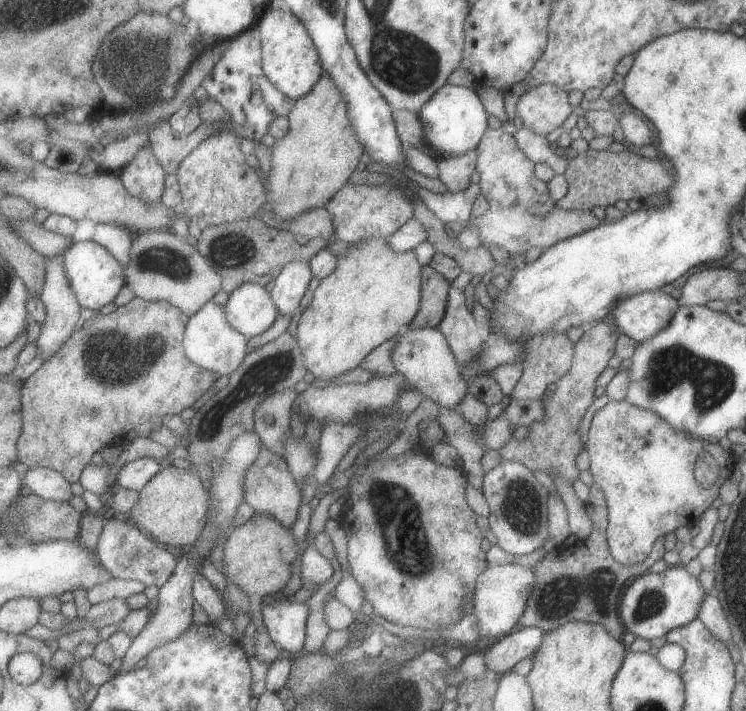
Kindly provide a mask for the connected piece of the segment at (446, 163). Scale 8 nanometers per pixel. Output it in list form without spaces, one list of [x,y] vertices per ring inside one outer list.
[[[476,149],[468,150],[460,156],[439,158],[438,178],[449,192],[464,192],[471,186],[471,176],[476,169],[476,162]]]

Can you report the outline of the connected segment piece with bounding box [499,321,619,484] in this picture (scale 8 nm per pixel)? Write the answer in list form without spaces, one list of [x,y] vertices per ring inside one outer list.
[[[600,321],[585,328],[584,335],[574,346],[572,367],[565,376],[559,376],[551,393],[542,398],[544,418],[528,425],[530,434],[524,440],[518,440],[518,448],[512,452],[499,452],[503,461],[519,461],[532,471],[548,474],[550,478],[560,476],[562,480],[574,484],[580,478],[580,469],[576,458],[585,445],[580,438],[580,422],[595,400],[595,390],[600,374],[608,367],[608,361],[615,354],[618,329]]]

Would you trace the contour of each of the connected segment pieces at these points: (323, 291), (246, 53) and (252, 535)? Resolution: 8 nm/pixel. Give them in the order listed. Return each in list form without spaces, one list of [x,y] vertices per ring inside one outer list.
[[[372,238],[372,240],[366,240],[366,242],[358,242],[352,246],[352,250],[348,252],[346,258],[340,259],[340,268],[334,272],[334,275],[328,276],[326,279],[321,280],[321,285],[315,291],[315,297],[313,298],[313,303],[304,311],[301,321],[299,322],[299,340],[302,344],[305,358],[306,366],[317,380],[336,380],[338,376],[344,376],[346,372],[350,372],[359,368],[365,358],[373,352],[376,348],[381,347],[386,340],[393,338],[398,334],[400,328],[407,328],[410,322],[417,316],[421,307],[421,285],[422,285],[422,265],[416,260],[413,251],[407,252],[394,252],[388,244],[386,244],[386,239],[382,238]]]
[[[257,26],[238,39],[229,41],[228,50],[203,84],[209,97],[218,100],[231,113],[236,132],[247,143],[264,140],[270,134],[274,120],[290,117],[298,104],[297,100],[286,96],[266,74],[261,36],[261,29]]]
[[[258,513],[250,522],[236,527],[230,534],[224,548],[224,574],[228,580],[242,586],[255,599],[283,592],[294,576],[294,564],[305,554],[300,543],[293,528],[284,526],[270,514]]]

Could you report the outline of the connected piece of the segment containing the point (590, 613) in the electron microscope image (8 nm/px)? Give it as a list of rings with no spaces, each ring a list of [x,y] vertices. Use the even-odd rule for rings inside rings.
[[[595,483],[591,487],[586,509],[594,528],[592,534],[581,542],[580,549],[573,550],[574,558],[566,550],[552,550],[548,551],[536,566],[530,566],[530,570],[536,576],[536,582],[532,594],[526,600],[526,610],[518,622],[518,628],[535,627],[546,633],[574,620],[580,620],[600,624],[614,639],[623,637],[625,630],[619,616],[621,597],[631,580],[650,572],[651,567],[664,558],[666,536],[660,536],[654,542],[652,551],[644,562],[636,565],[619,564],[612,557],[608,547],[607,501],[604,492]]]

